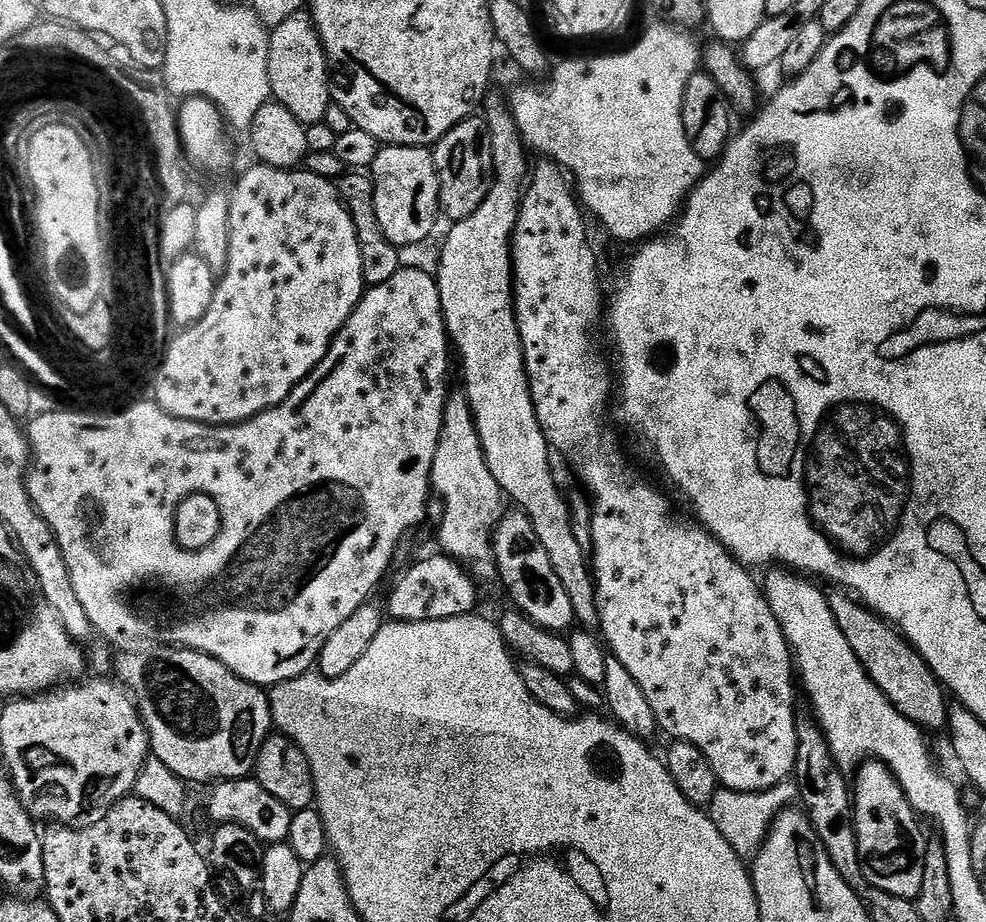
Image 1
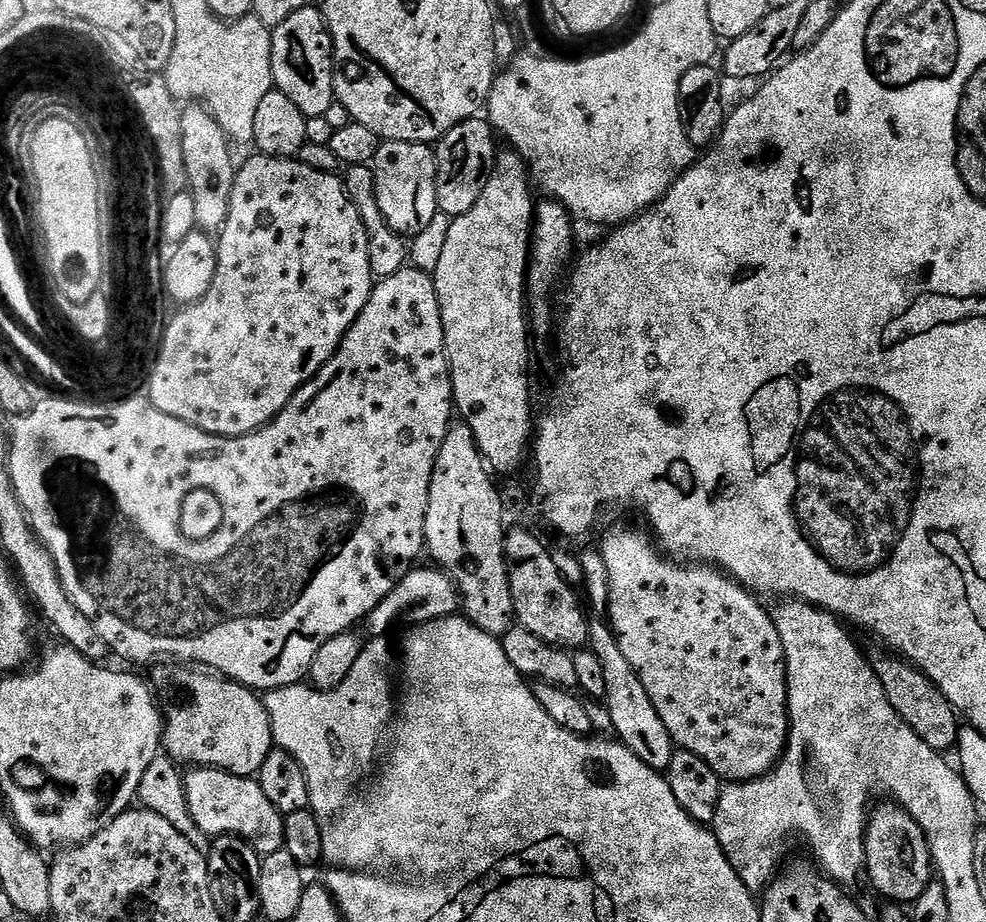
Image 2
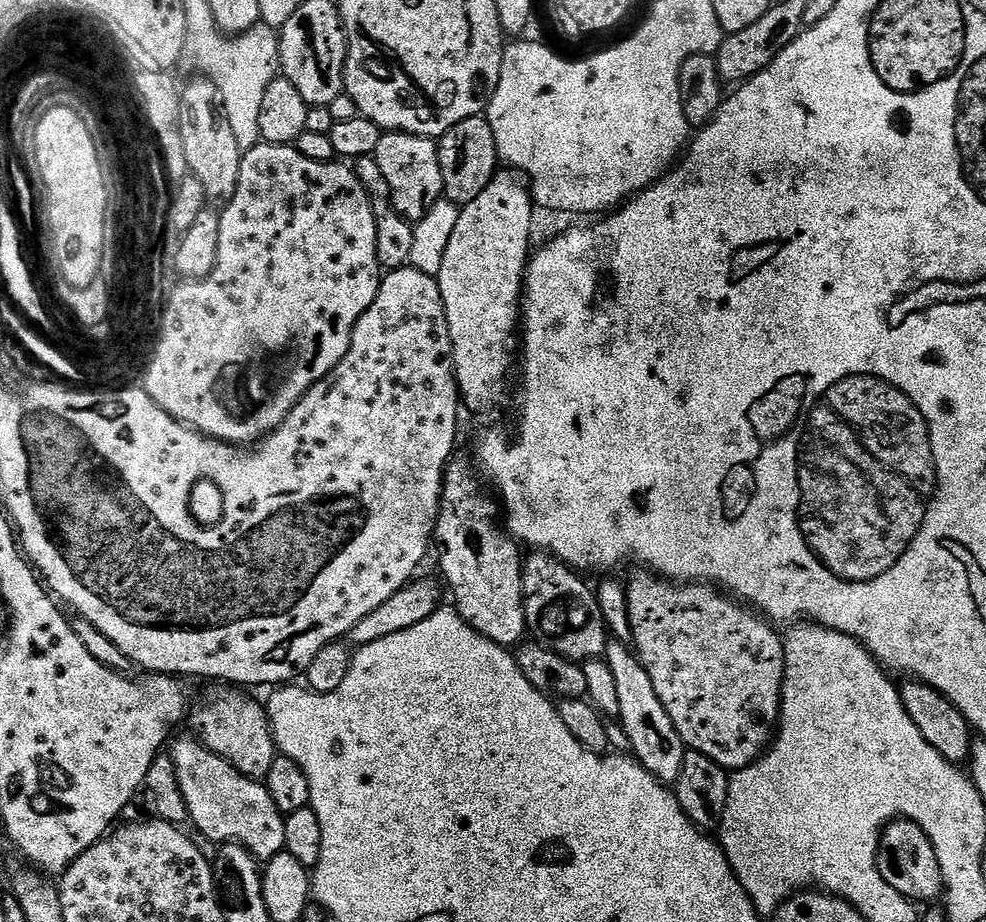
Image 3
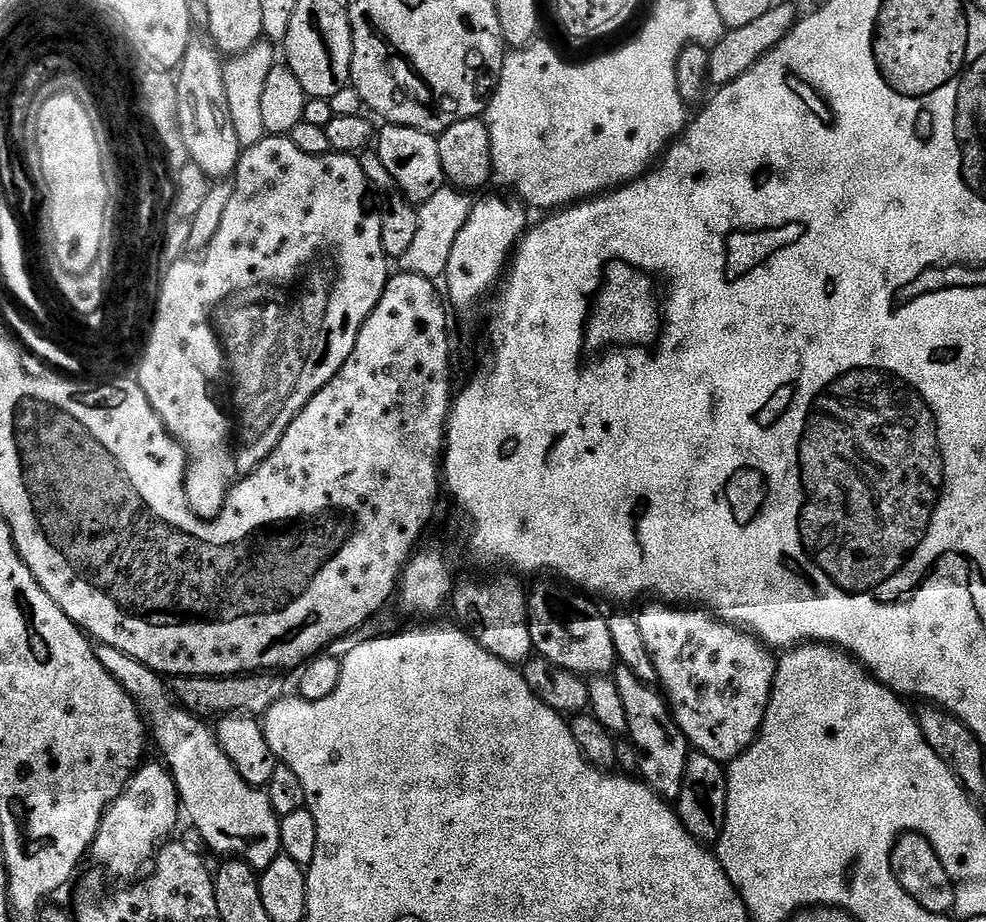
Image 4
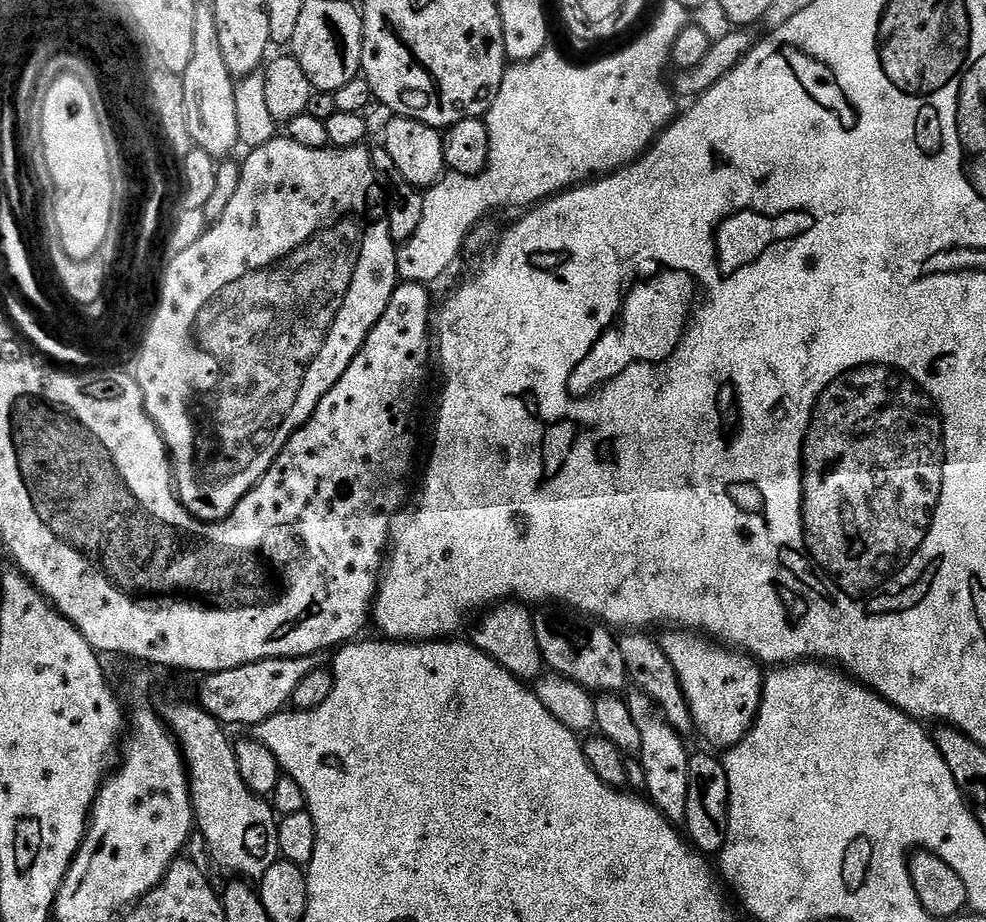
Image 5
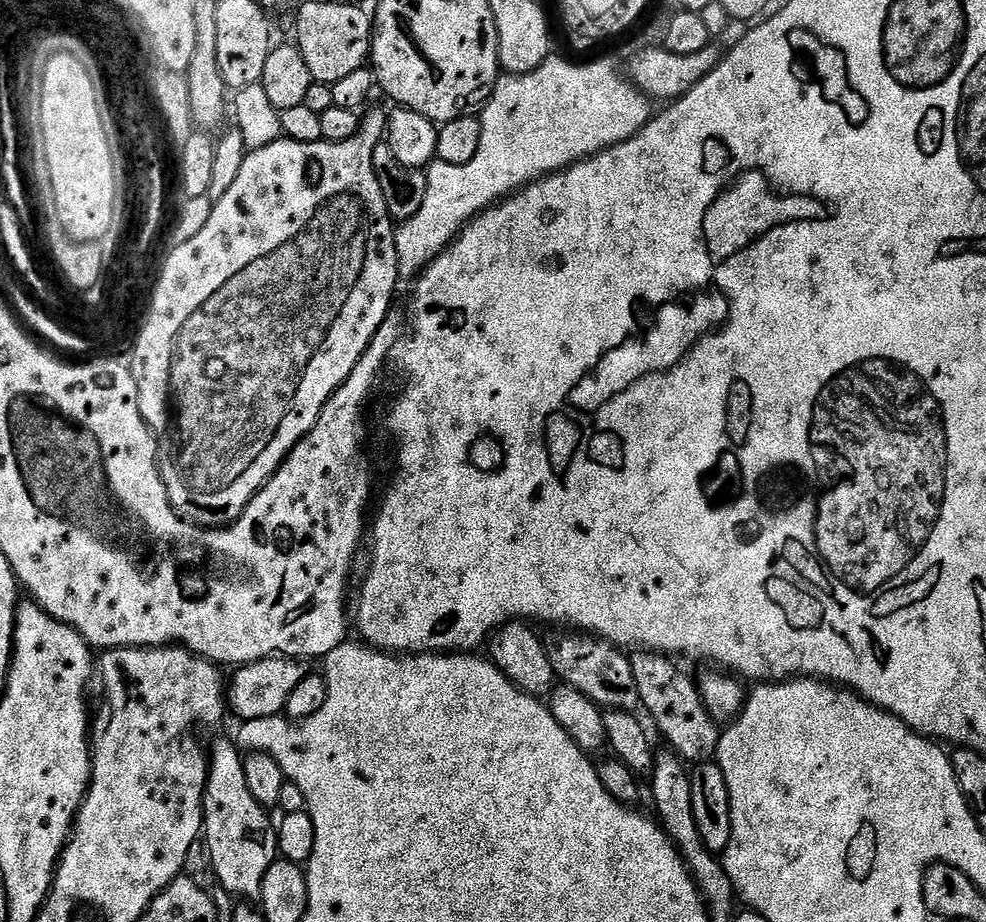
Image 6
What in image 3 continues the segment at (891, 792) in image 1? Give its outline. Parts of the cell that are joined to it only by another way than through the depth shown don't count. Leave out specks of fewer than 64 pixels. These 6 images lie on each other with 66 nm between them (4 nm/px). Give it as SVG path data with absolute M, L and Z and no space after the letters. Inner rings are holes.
M893 820L880 833L878 870L882 874L882 878L886 878L886 882L890 882L890 886L894 886L894 890L898 890L898 894L902 894L907 900L936 902L939 896L941 899L945 895L944 875L938 866L934 846L926 833L909 820Z

